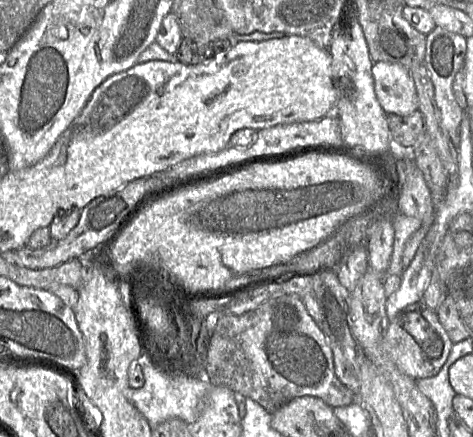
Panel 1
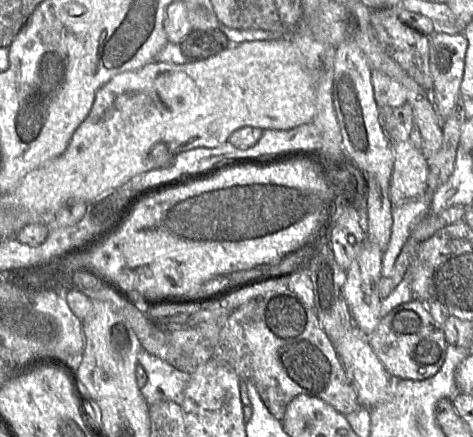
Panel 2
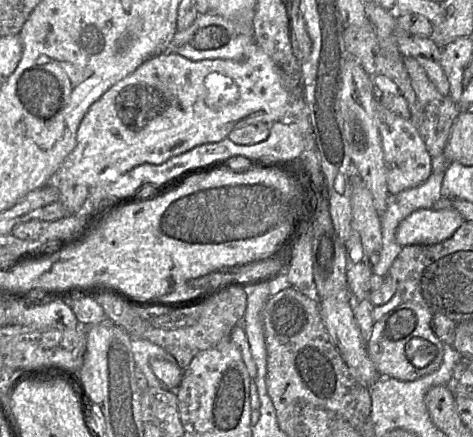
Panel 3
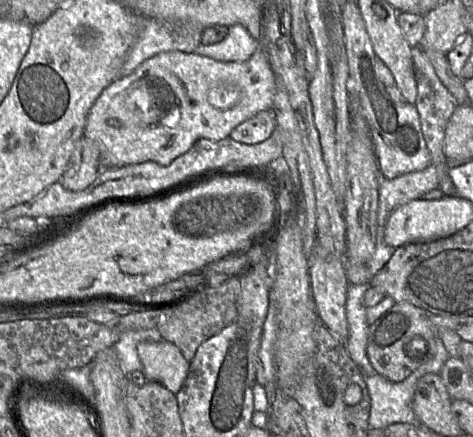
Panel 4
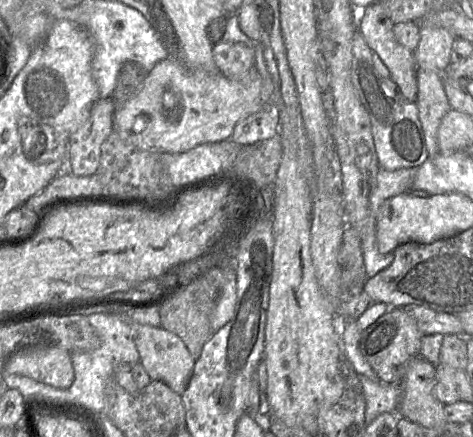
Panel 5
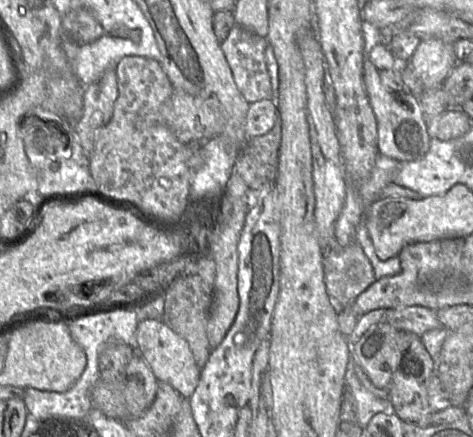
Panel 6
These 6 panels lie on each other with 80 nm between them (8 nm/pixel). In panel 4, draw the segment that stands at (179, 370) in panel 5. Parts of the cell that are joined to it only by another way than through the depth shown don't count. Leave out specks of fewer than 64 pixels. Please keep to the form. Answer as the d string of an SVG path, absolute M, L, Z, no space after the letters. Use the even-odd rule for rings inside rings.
M166 340L141 341L137 352L148 382L157 382L176 395L190 368L179 348Z

